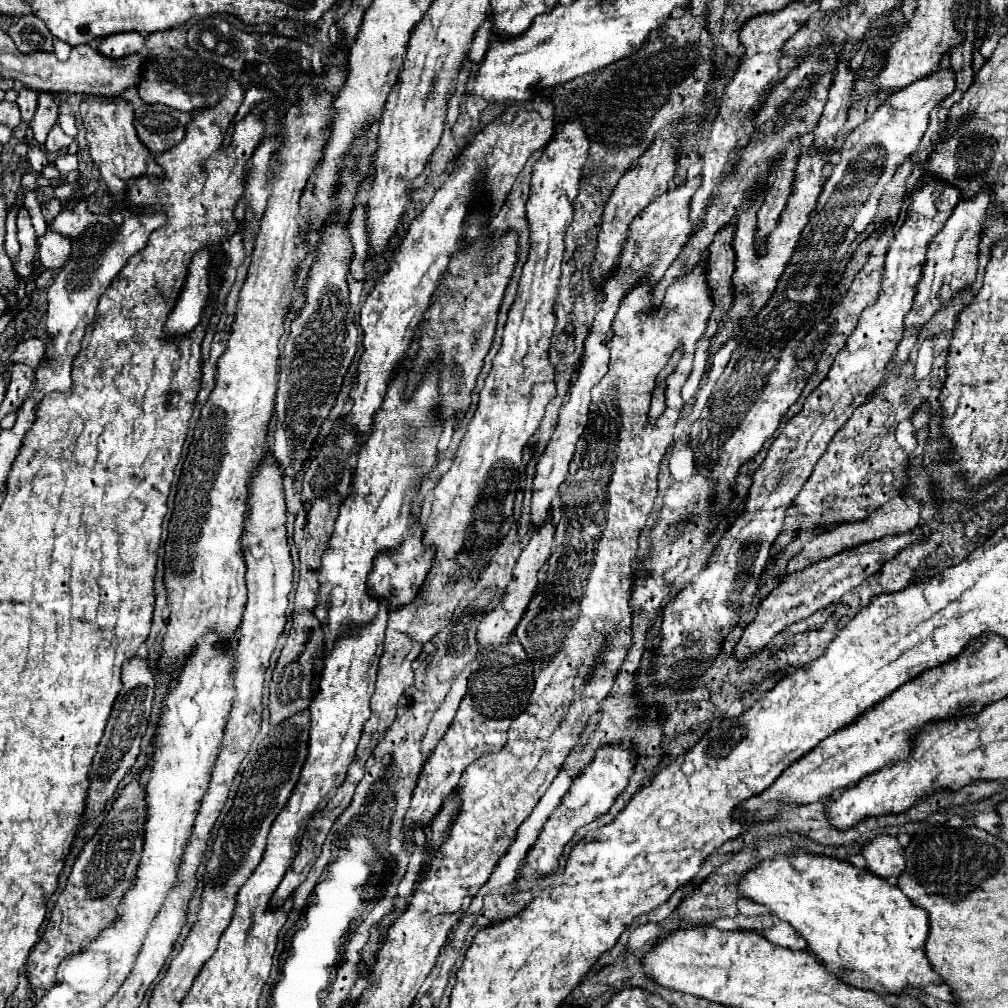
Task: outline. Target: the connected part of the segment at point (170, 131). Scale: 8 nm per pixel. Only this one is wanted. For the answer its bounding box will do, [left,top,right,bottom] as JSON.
[134,105,192,153]

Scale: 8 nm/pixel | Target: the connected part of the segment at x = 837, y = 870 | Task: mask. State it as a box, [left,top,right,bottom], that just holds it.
[738,851,942,995]

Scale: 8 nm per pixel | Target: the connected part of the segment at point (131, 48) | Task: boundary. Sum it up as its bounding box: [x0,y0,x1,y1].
[98,31,144,59]

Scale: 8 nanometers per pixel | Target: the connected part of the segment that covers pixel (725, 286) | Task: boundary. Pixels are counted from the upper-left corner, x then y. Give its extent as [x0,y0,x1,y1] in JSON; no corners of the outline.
[708,219,736,291]

